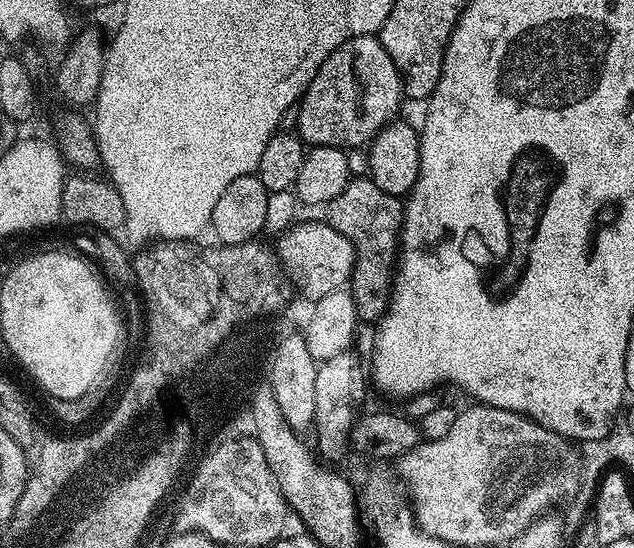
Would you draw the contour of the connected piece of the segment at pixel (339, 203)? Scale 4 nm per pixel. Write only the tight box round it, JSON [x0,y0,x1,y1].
[326,178,404,322]

